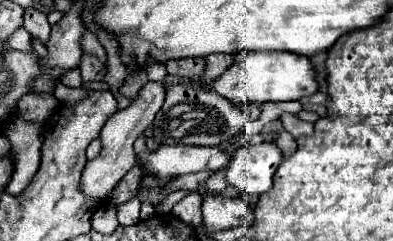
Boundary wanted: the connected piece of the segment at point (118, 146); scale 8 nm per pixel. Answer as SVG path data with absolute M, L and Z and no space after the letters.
M148 82L140 92L138 96L134 98L134 102L122 110L122 112L116 112L114 118L110 118L102 132L100 132L100 140L102 140L102 154L98 158L94 158L92 162L86 164L84 168L84 174L82 174L82 192L86 196L92 196L92 198L106 198L110 196L112 188L120 182L120 178L136 164L136 154L132 150L132 144L134 140L146 132L152 122L154 122L154 116L156 112L160 110L162 102L164 102L164 96L166 96L166 90L162 84L154 84L154 82Z

